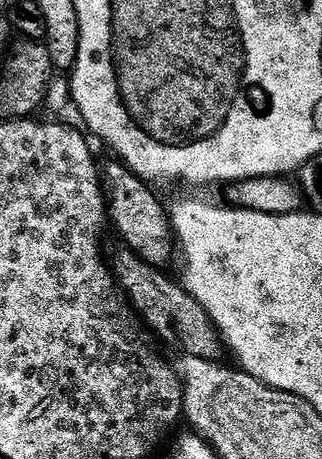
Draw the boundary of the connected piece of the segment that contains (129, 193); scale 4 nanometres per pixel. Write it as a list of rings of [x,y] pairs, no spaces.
[[[111,160],[103,163],[102,178],[106,183],[106,197],[110,207],[110,222],[120,233],[123,245],[137,254],[142,261],[157,268],[167,267],[172,253],[177,253],[178,246],[174,241],[172,219],[169,211],[164,210],[160,198],[153,187],[144,179],[139,178],[133,170],[128,169],[123,162]]]

